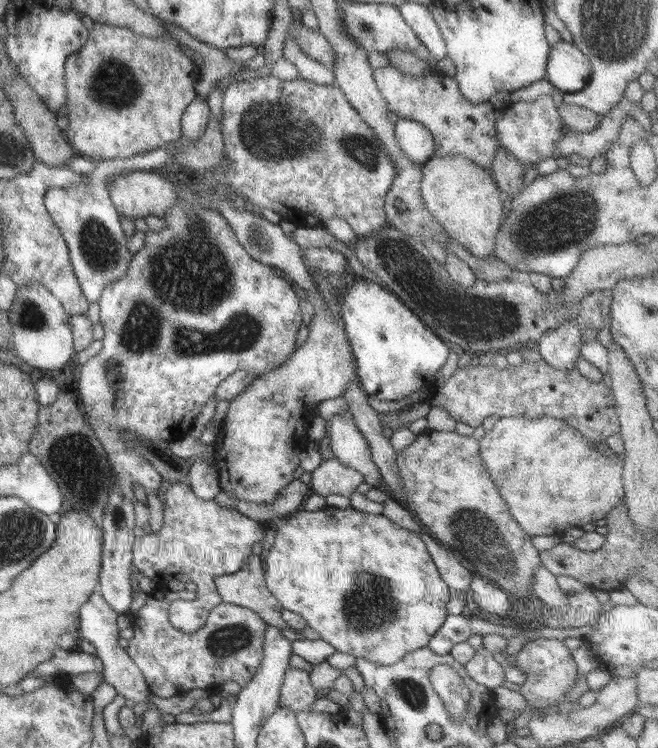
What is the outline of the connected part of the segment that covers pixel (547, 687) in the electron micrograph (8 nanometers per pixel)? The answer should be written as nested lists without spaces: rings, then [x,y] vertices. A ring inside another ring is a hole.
[[[538,637],[528,640],[521,651],[511,658],[511,662],[526,674],[526,682],[520,685],[519,693],[534,710],[541,713],[554,710],[568,696],[579,673],[571,650],[563,641],[552,638]]]

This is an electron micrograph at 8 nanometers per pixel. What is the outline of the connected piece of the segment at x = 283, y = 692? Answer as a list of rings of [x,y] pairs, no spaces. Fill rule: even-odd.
[[[294,667],[287,668],[280,687],[280,707],[295,713],[310,711],[318,697],[320,695],[312,686],[309,673]]]

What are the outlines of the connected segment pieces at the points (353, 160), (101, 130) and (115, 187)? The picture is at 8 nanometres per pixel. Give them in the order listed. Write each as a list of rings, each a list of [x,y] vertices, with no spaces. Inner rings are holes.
[[[272,75],[231,81],[223,90],[220,117],[226,160],[214,172],[194,171],[195,199],[233,190],[255,211],[272,209],[298,226],[322,226],[332,217],[342,217],[359,238],[387,224],[384,202],[396,178],[396,165],[374,129],[347,102],[339,87],[322,86],[302,78],[279,80]]]
[[[94,21],[82,49],[66,61],[67,141],[77,154],[98,161],[130,157],[178,141],[181,118],[197,94],[197,67],[172,37],[146,37]]]
[[[132,171],[116,175],[114,181],[107,185],[107,189],[118,214],[132,220],[147,216],[162,217],[180,199],[176,193],[176,186],[154,171]]]

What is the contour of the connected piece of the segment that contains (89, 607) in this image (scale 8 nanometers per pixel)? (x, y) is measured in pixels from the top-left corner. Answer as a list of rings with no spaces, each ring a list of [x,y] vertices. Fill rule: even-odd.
[[[94,592],[88,597],[88,602],[80,607],[80,628],[78,634],[81,639],[89,640],[96,650],[96,656],[100,658],[103,664],[103,681],[114,686],[117,694],[126,697],[130,705],[138,703],[148,703],[150,699],[150,689],[142,674],[142,671],[136,666],[132,657],[126,652],[126,649],[118,645],[117,618],[120,614],[104,600],[99,592]]]

